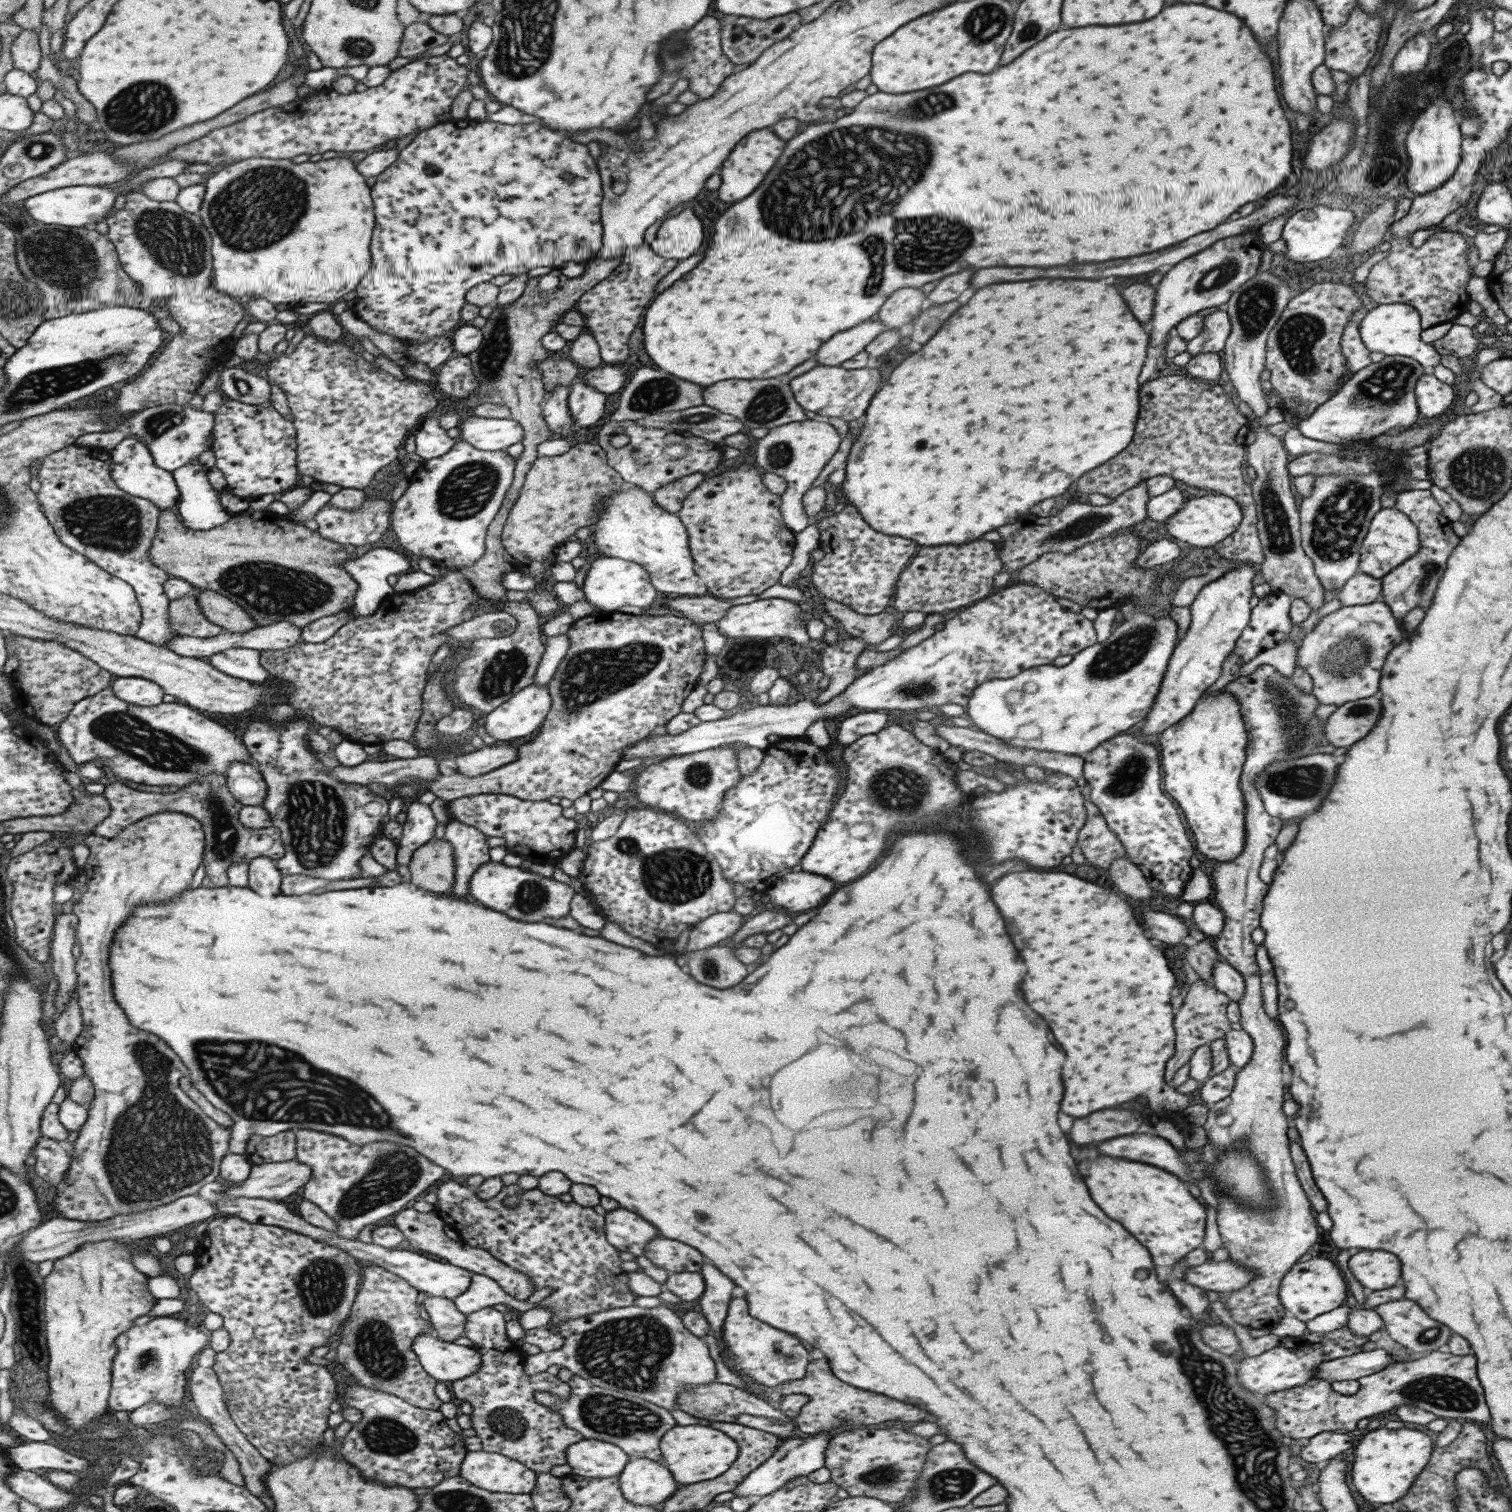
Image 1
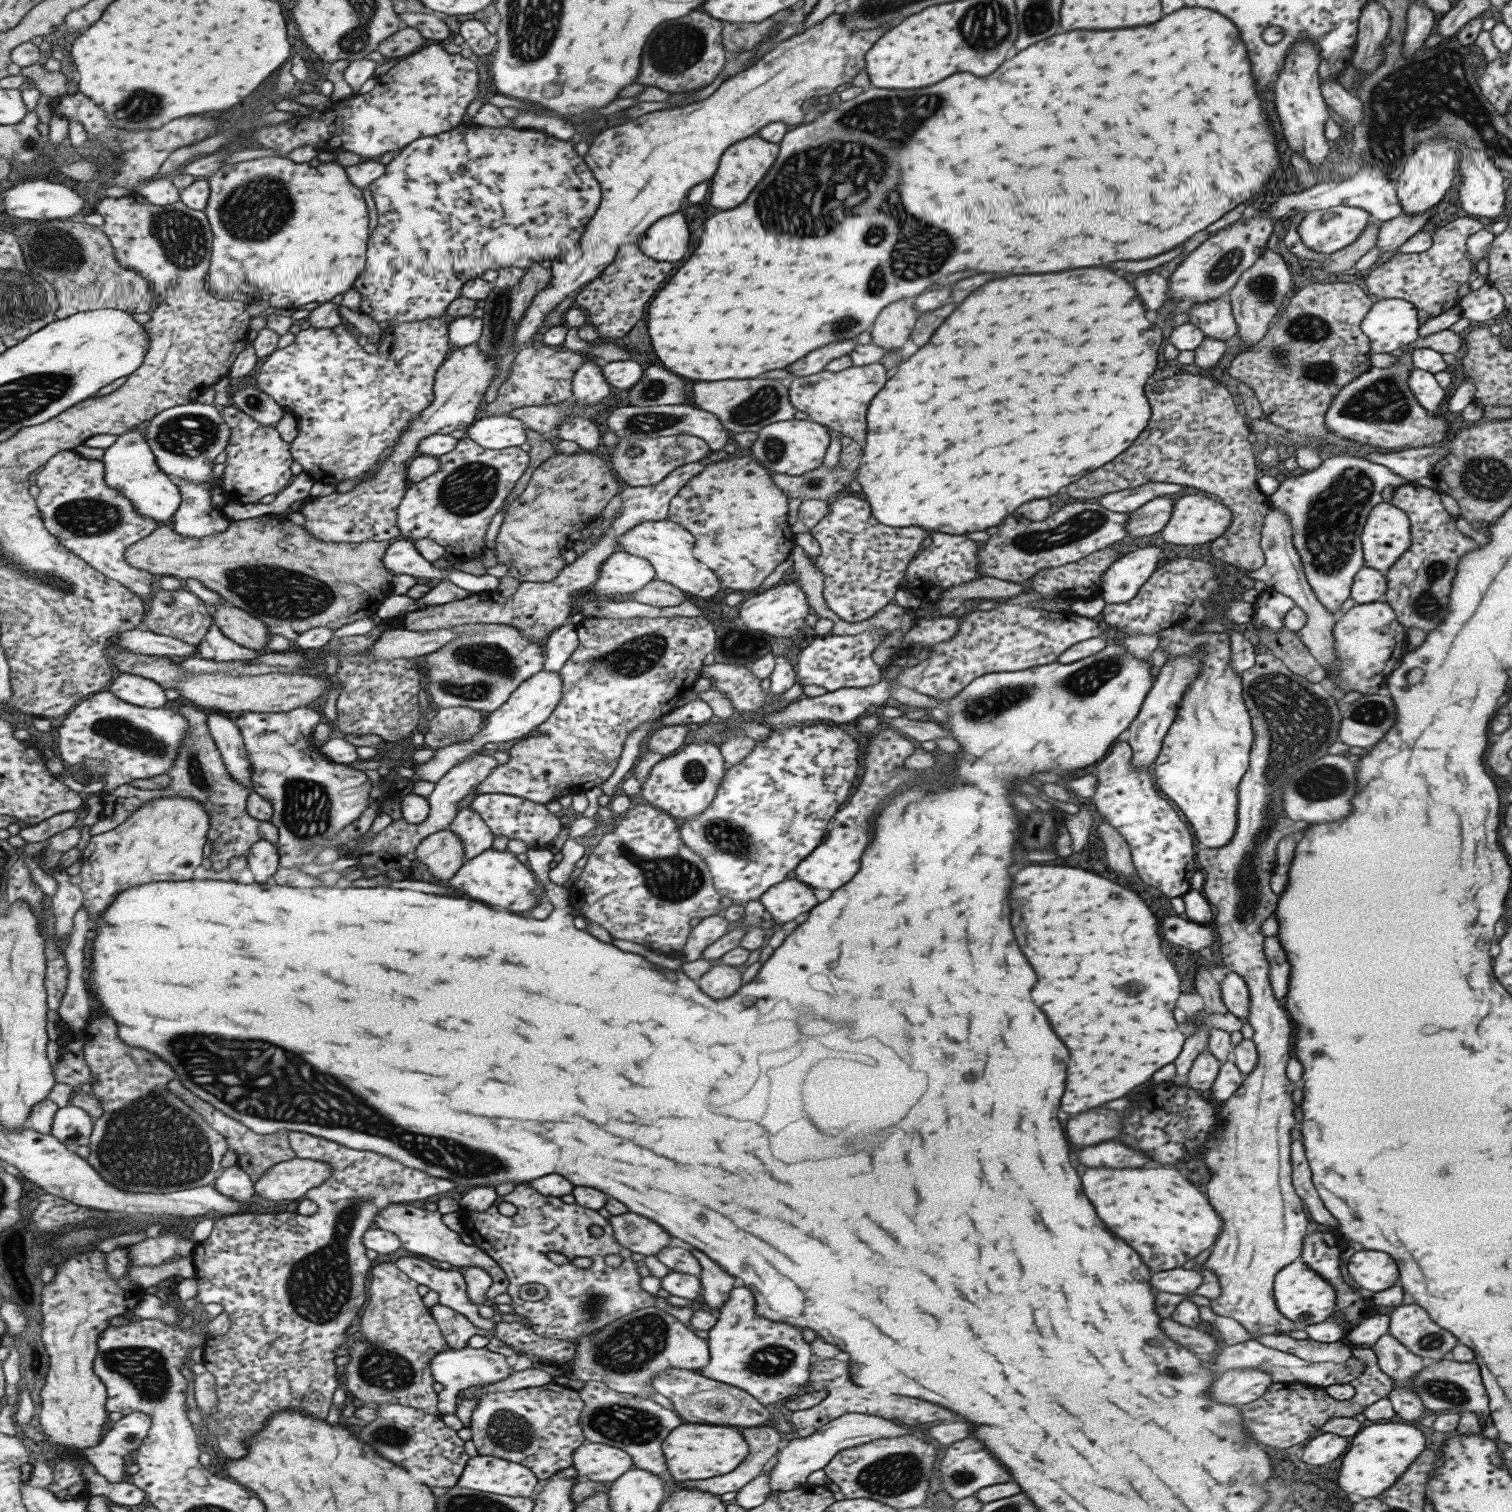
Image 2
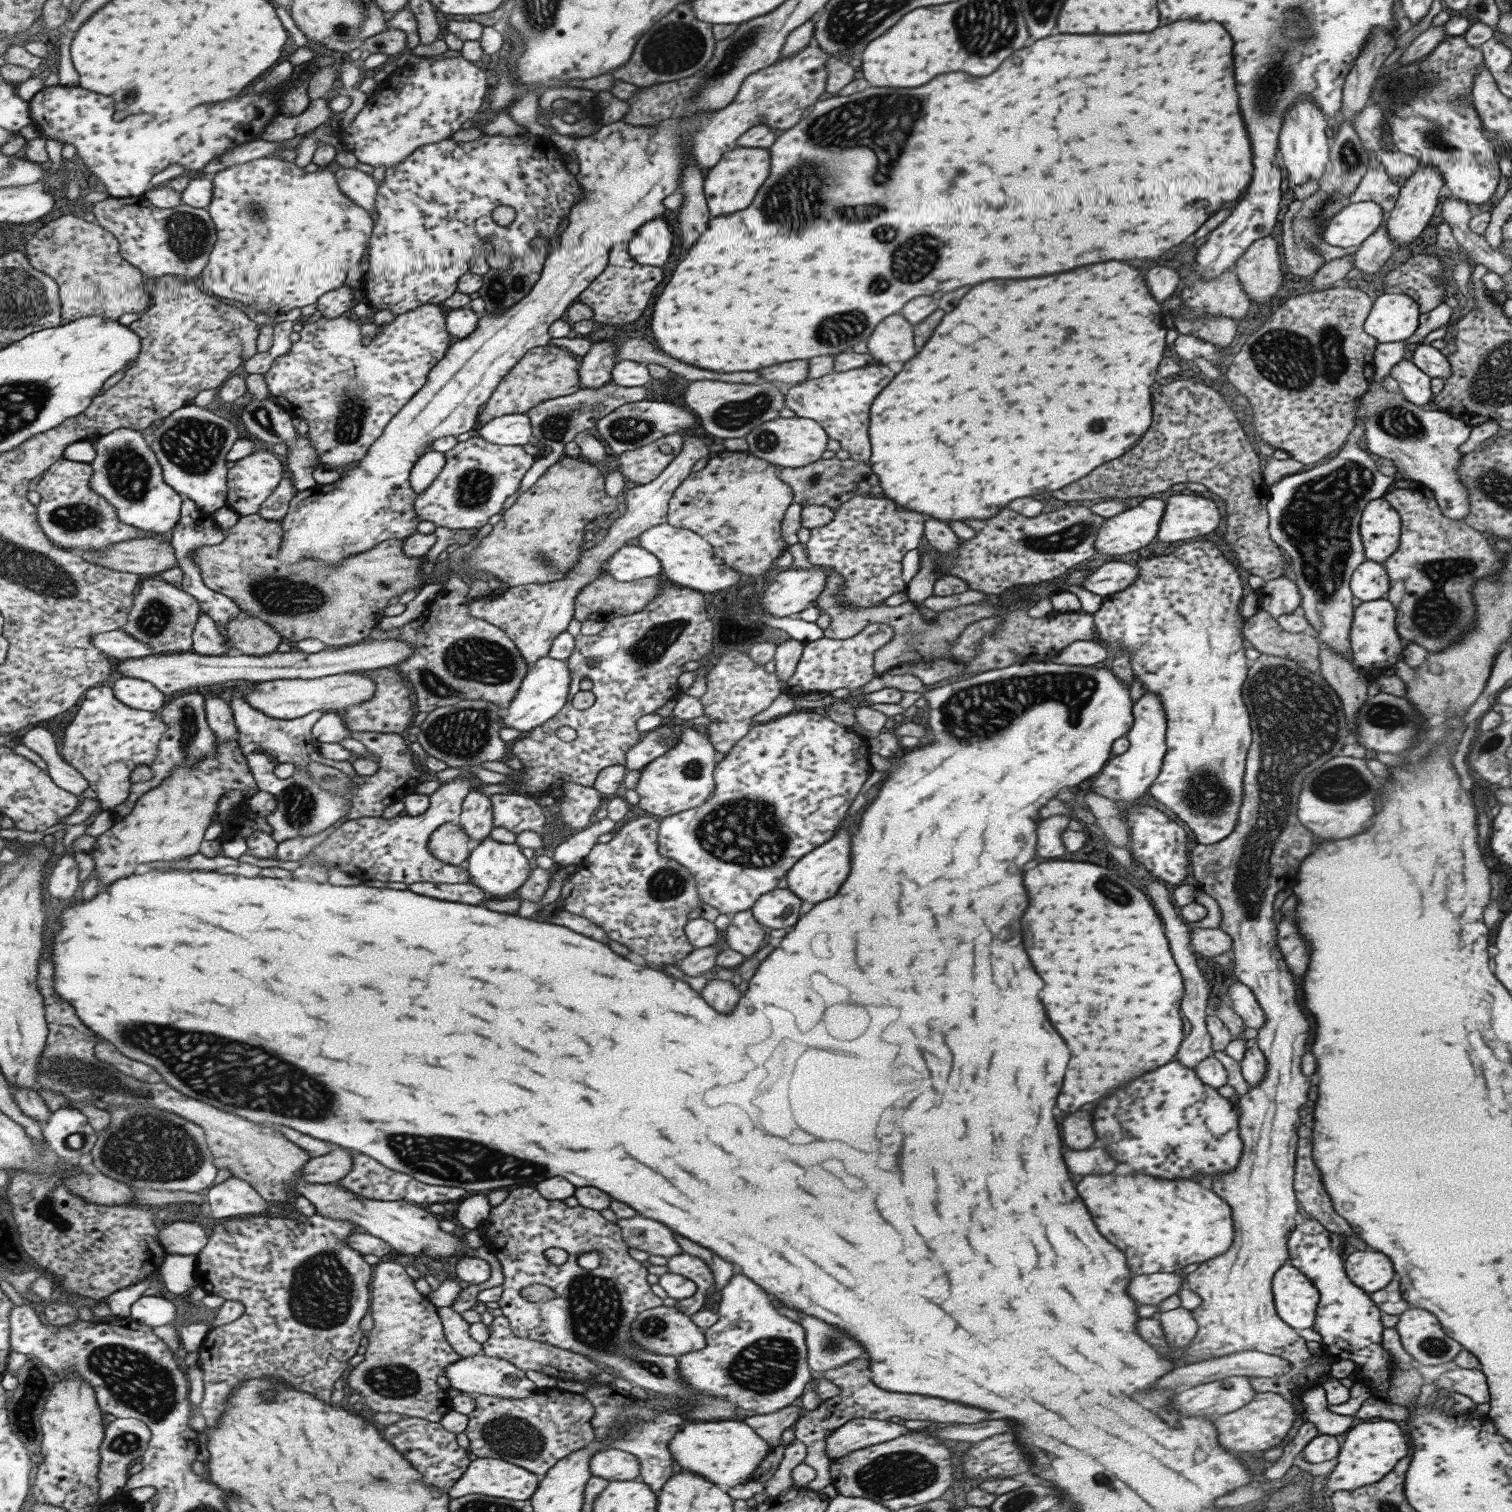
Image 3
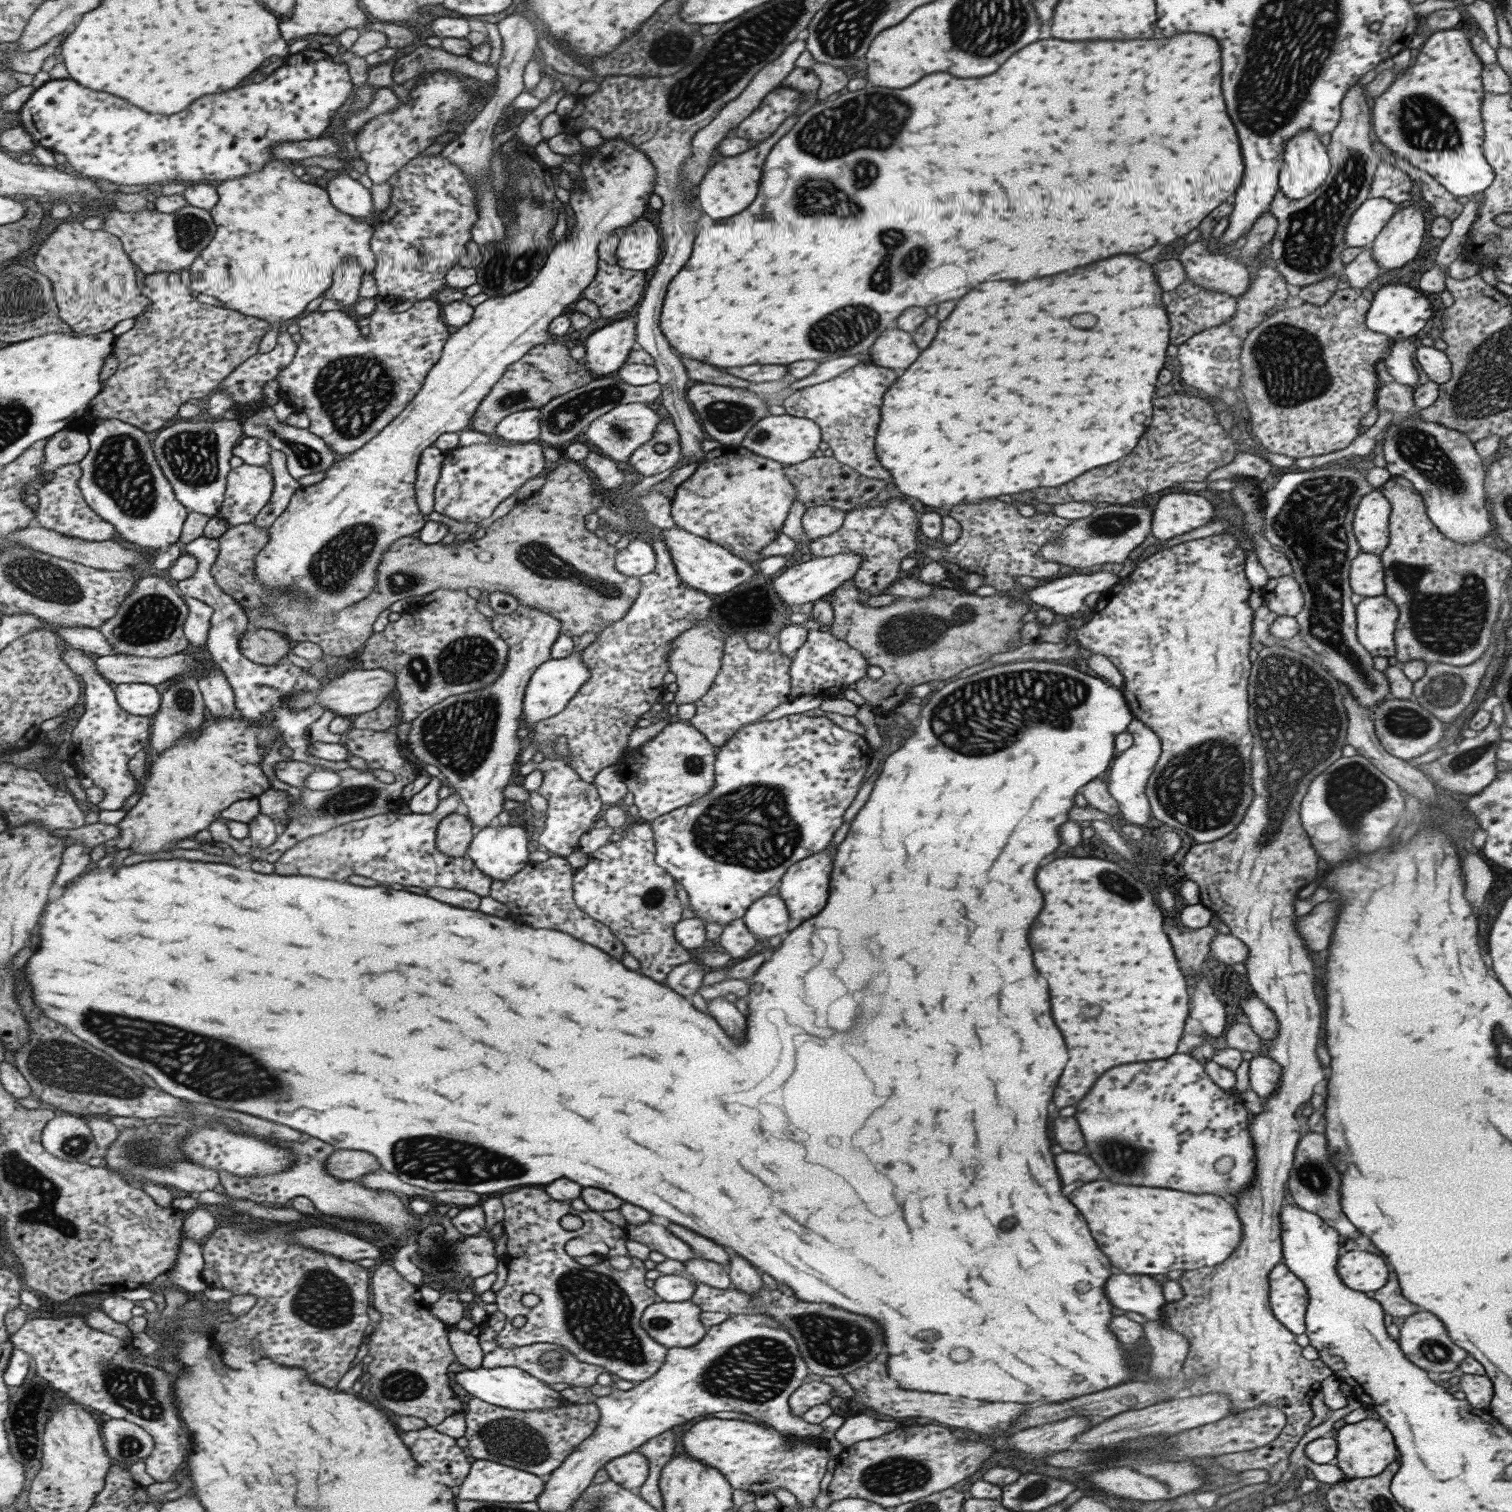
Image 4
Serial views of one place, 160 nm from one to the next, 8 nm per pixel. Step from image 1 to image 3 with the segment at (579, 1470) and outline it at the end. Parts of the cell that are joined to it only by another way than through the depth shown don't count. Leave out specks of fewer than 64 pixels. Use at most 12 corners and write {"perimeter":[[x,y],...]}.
{"perimeter":[[609,1447],[592,1454],[590,1476],[638,1479],[636,1456]]}

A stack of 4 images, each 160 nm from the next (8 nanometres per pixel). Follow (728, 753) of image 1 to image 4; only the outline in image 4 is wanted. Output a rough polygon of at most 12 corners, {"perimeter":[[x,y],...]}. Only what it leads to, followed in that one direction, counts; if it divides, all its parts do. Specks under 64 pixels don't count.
{"perimeter":[[671,722],[616,774],[640,821],[709,792],[716,748]]}

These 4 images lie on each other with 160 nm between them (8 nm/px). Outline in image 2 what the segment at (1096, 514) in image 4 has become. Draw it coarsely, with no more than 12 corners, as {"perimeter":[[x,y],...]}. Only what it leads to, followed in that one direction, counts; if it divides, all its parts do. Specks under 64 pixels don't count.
{"perimeter":[[1155,497],[1129,513],[1125,533],[1145,539],[1168,522],[1173,502]]}

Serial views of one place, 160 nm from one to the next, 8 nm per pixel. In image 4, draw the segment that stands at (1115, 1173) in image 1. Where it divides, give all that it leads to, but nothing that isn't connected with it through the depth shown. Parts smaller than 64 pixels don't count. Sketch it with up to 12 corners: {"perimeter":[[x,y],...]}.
{"perimeter":[[1087,1182],[1067,1198],[1125,1274],[1219,1265],[1219,1196]]}

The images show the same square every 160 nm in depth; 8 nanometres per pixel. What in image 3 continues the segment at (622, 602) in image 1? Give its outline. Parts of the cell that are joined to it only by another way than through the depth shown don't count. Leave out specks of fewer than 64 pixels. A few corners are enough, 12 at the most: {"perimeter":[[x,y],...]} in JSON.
{"perimeter":[[621,546],[606,560],[615,582],[661,574],[660,562],[641,546]]}

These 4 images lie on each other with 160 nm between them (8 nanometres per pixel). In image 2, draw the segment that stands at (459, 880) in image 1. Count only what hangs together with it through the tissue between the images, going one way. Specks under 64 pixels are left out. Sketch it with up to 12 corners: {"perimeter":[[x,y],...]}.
{"perimeter":[[471,804],[449,828],[462,838],[467,860],[493,846],[491,827]]}

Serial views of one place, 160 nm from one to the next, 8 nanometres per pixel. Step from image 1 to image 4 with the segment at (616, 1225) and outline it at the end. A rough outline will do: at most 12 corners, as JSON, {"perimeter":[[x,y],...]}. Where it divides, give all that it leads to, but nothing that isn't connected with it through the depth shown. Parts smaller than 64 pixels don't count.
{"perimeter":[[626,1223],[627,1239],[648,1246],[666,1259],[694,1257],[686,1242],[659,1224]]}

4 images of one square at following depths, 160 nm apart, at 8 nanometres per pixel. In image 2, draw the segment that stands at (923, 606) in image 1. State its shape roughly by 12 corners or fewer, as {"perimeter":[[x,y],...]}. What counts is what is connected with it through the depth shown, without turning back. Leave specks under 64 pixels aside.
{"perimeter":[[931,534],[900,588],[933,604],[943,590],[983,577],[980,543]]}

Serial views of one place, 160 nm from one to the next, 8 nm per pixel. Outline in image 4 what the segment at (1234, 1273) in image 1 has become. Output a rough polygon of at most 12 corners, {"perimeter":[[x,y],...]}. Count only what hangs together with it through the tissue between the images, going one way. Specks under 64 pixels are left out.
{"perimeter":[[1113,1274],[1103,1292],[1113,1308],[1159,1318],[1161,1284],[1143,1274]]}

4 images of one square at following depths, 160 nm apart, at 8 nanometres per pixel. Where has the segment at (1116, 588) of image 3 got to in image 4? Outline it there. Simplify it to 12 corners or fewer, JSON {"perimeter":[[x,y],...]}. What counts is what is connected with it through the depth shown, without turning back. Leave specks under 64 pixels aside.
{"perimeter":[[1118,569],[1058,578],[1027,591],[1054,614],[1073,614],[1087,594],[1115,586]]}

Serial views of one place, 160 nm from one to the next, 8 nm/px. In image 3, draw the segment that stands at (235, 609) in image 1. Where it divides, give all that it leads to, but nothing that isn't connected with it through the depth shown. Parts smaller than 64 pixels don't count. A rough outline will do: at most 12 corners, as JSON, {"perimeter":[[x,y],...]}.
{"perimeter":[[242,614],[226,627],[236,653],[267,656],[282,634]]}

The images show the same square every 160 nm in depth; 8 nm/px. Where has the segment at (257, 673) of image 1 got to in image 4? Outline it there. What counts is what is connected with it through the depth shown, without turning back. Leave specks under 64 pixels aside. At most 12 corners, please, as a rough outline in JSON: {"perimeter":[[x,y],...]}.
{"perimeter":[[183,594],[190,606],[184,633],[193,646],[208,648],[214,607]]}

